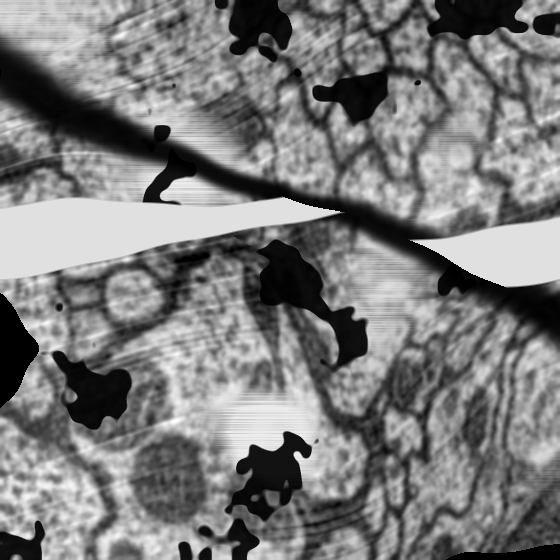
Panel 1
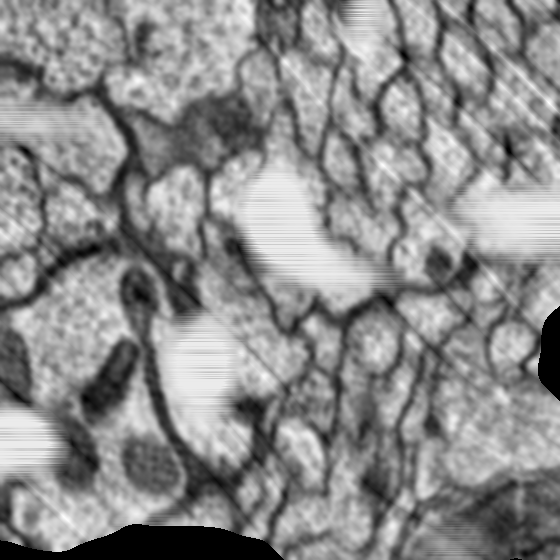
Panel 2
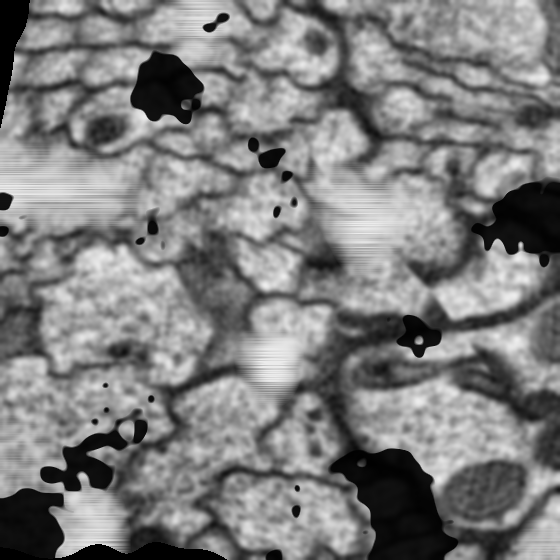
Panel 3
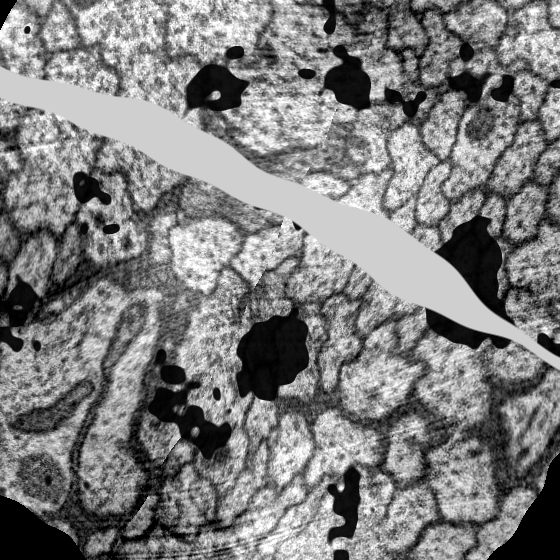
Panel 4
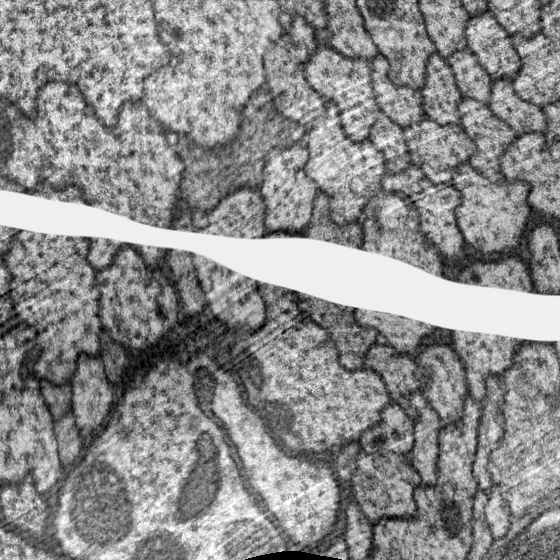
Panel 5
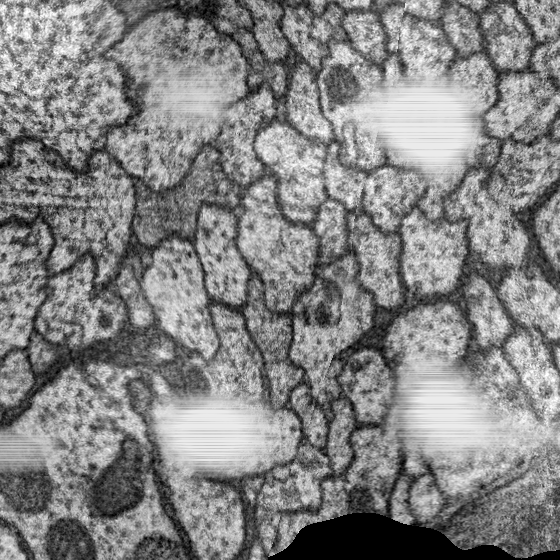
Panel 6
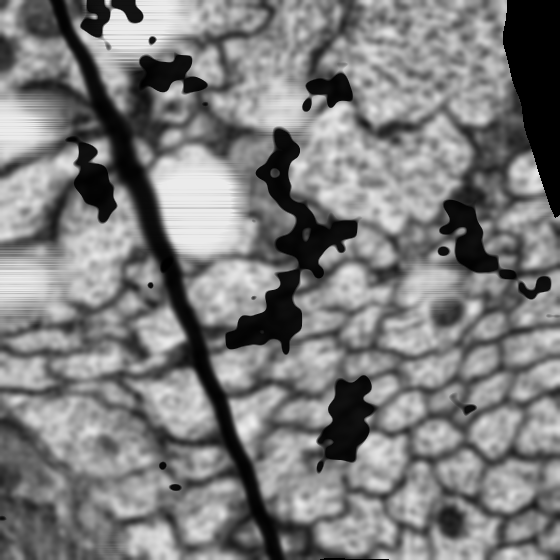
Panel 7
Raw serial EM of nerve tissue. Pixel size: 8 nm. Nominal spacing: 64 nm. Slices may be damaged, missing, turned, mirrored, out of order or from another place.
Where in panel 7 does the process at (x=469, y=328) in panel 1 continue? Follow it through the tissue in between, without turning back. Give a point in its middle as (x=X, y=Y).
(x=54, y=339)

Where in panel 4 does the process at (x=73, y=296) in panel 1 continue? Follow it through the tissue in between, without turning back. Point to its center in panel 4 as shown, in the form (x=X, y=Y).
(x=6, y=242)

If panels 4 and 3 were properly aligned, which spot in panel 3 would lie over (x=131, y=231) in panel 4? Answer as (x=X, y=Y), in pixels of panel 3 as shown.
(x=307, y=411)

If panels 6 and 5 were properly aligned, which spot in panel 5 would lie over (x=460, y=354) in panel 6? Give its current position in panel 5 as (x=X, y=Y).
(x=512, y=362)

